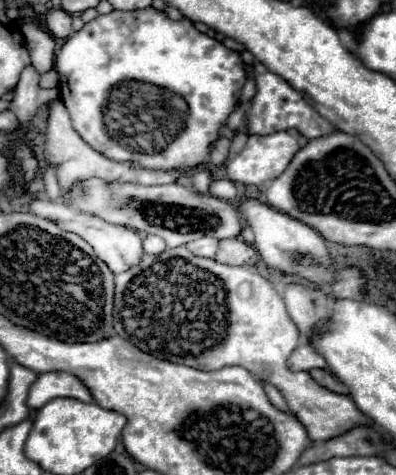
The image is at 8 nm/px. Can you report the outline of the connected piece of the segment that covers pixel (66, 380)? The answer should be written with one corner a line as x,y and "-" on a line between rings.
51,371
51,373
39,373
35,383
29,387
27,395
27,407
29,409
41,409
45,403
57,397
73,397
79,401
93,401
87,387
71,373
65,371

